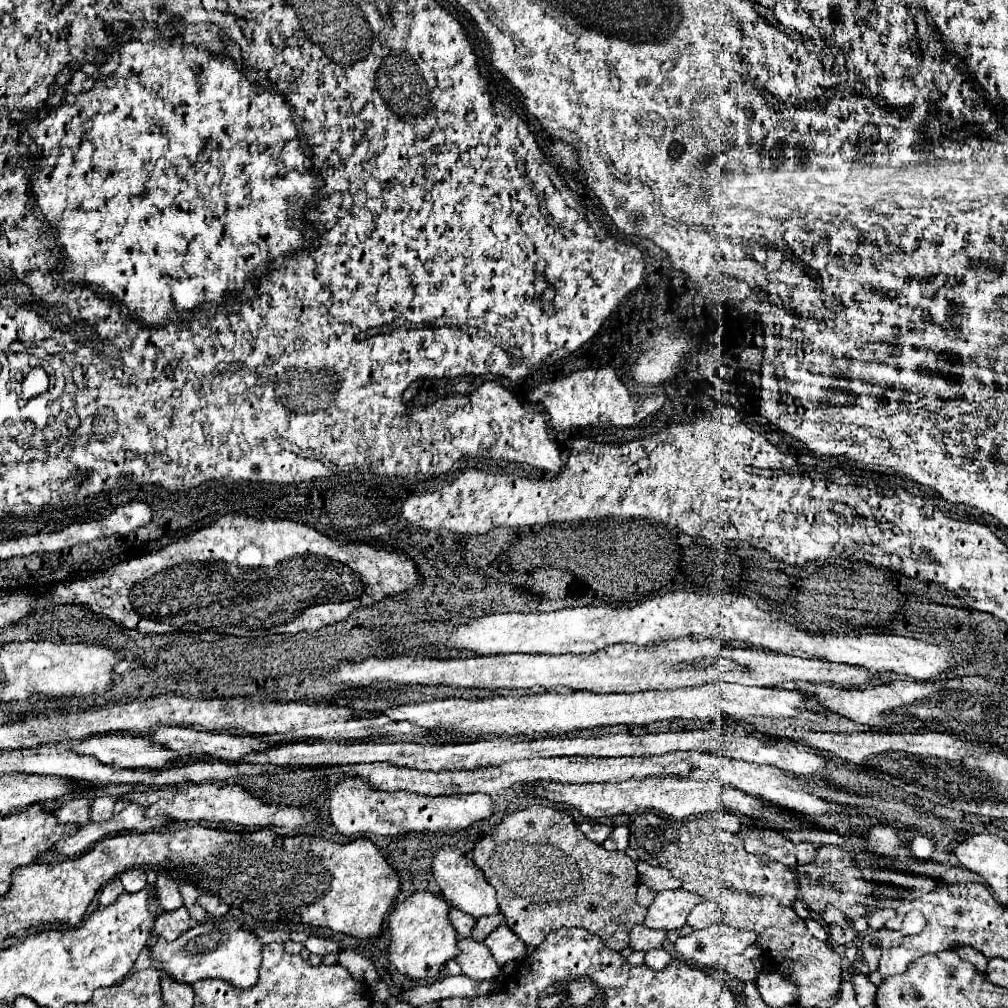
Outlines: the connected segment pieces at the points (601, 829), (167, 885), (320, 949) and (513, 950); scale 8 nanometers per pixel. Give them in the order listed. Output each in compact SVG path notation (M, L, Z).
M581 822L579 828L581 828L581 832L583 832L589 840L593 840L593 842L597 842L597 844L603 844L603 840L605 840L605 838L609 836L609 832L611 832L611 826L607 826L607 824Z
M159 874L155 888L157 888L159 904L161 904L163 910L173 912L173 910L183 906L183 900L181 900L181 894L179 894L179 886L177 886L177 882L173 878Z
M309 936L307 942L305 942L305 948L311 954L317 954L317 956L325 956L329 952L339 952L339 948L337 948L335 942L325 940L325 938L319 938L319 936Z
M501 924L497 930L493 930L485 938L485 946L491 950L491 954L499 966L503 966L505 962L511 962L511 960L523 960L527 956L525 942L519 940L517 934L507 924Z

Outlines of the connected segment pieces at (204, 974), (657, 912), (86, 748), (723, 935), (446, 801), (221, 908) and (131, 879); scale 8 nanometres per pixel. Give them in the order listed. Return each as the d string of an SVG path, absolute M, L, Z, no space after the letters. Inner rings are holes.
M235 922L197 924L173 942L163 940L161 936L151 936L149 940L151 960L159 964L159 972L167 974L175 982L195 984L205 978L221 978L237 988L249 988L257 982L261 946L261 940L257 940L253 932L241 930Z
M683 888L659 892L655 896L653 904L647 908L645 926L655 928L655 930L657 928L663 928L663 930L681 928L681 926L685 926L687 914L691 912L691 908L695 904L699 904L699 896L691 894Z
M107 734L91 736L71 746L77 754L91 754L113 768L147 768L159 770L171 766L171 748L151 742L147 736Z
M711 924L709 928L695 930L689 936L677 938L675 950L685 962L707 968L717 964L721 958L741 954L755 940L757 934L751 930L741 930L725 924Z
M351 778L335 784L329 790L329 816L339 834L353 838L363 836L399 836L407 832L447 832L471 826L477 820L489 818L495 806L491 796L423 796L417 792L383 792L363 784L361 778Z
M199 896L197 898L197 904L201 906L201 908L205 908L213 918L221 918L221 916L225 916L225 912L229 910L223 902L219 902L219 898L215 898L215 896Z
M131 868L121 874L121 882L127 892L139 892L147 886L145 882L145 870L143 868Z

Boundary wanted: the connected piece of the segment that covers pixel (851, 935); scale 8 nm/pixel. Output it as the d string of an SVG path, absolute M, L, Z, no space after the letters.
M835 924L829 926L829 938L831 938L835 944L839 944L839 946L847 946L847 944L855 942L857 936L859 936L859 934L857 934L857 930L853 930L853 928L839 928L839 926L835 926Z

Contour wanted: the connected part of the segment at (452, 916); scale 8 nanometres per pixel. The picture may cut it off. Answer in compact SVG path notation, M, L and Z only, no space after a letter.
M455 908L449 912L449 920L451 920L453 928L457 930L459 940L467 938L471 934L471 930L473 930L473 924L475 924L475 918L471 918L469 914L463 914L461 910L455 910Z

